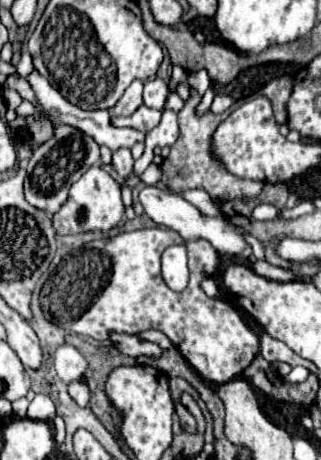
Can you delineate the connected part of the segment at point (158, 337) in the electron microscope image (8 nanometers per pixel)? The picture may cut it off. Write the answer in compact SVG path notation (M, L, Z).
M145 330L145 332L141 332L139 334L141 338L145 338L145 340L151 340L151 342L155 342L155 344L159 344L163 350L169 350L173 344L167 340L167 336L163 334L163 332L159 332L159 330Z

